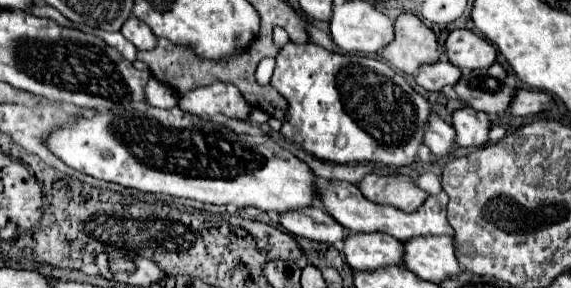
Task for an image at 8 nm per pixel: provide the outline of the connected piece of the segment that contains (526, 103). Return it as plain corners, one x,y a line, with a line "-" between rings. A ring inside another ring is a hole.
519,89
513,95
513,101
509,105
509,113
517,115
517,117
525,117
525,115
535,115
541,111
547,111
555,105
553,97
541,91
527,91
527,89

